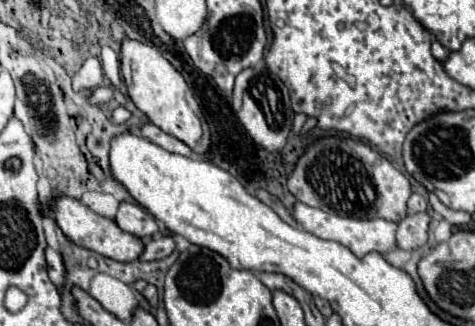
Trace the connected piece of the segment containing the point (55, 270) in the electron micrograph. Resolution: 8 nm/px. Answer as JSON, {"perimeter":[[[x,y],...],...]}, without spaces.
{"perimeter":[[[46,249],[46,259],[48,259],[48,275],[50,281],[62,291],[64,289],[64,267],[62,267],[62,257],[54,249]]]}

